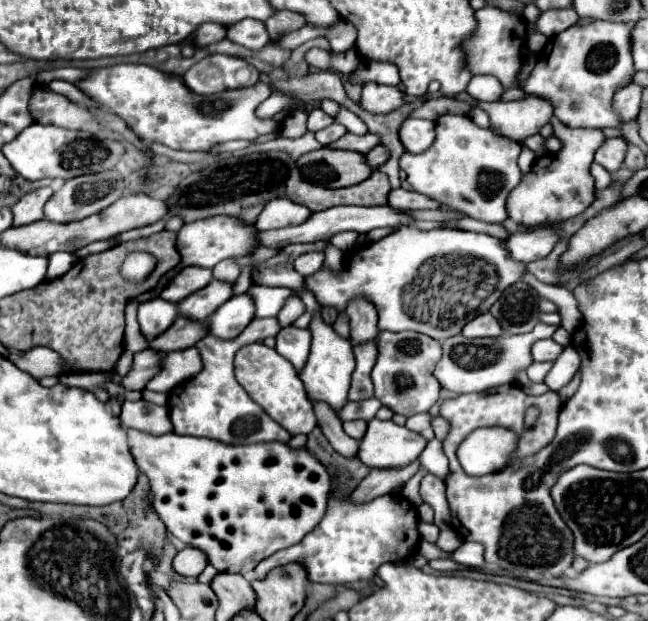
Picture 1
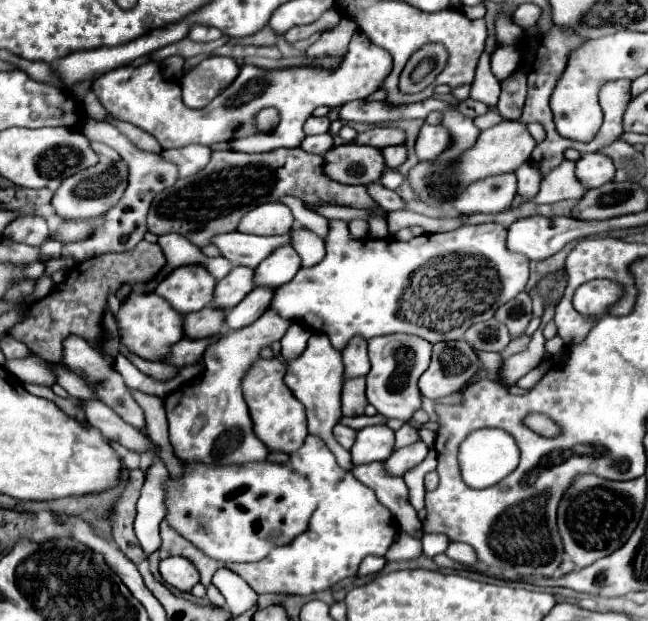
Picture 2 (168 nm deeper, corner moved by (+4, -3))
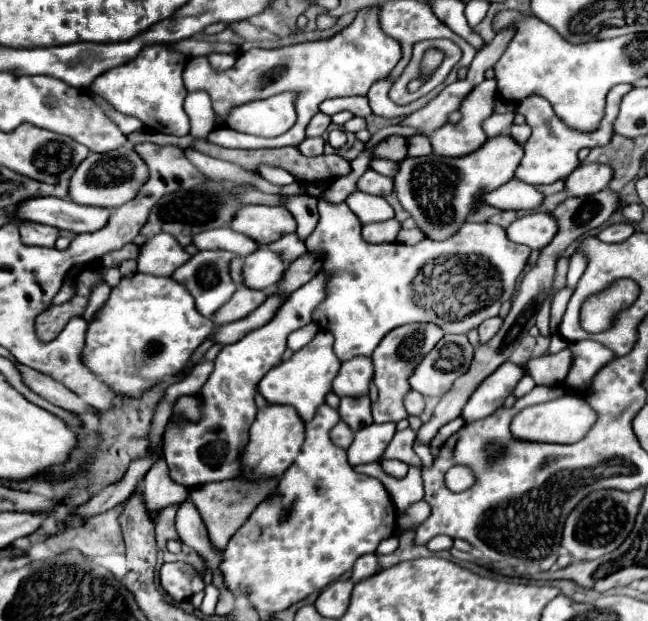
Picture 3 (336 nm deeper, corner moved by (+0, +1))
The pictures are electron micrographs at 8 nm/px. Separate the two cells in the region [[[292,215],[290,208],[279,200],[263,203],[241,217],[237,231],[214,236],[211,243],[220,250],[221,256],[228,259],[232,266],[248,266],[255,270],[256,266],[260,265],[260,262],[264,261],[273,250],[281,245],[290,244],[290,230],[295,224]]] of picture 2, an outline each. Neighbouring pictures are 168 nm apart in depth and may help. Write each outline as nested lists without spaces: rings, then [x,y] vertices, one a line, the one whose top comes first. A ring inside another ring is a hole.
[[[279,200],[263,203],[241,217],[237,230],[260,236],[290,234],[295,224],[292,215],[290,208]]]
[[[241,231],[221,233],[212,237],[214,244],[232,266],[248,266],[256,269],[265,257],[281,245],[290,244],[291,234],[280,236],[260,236]]]

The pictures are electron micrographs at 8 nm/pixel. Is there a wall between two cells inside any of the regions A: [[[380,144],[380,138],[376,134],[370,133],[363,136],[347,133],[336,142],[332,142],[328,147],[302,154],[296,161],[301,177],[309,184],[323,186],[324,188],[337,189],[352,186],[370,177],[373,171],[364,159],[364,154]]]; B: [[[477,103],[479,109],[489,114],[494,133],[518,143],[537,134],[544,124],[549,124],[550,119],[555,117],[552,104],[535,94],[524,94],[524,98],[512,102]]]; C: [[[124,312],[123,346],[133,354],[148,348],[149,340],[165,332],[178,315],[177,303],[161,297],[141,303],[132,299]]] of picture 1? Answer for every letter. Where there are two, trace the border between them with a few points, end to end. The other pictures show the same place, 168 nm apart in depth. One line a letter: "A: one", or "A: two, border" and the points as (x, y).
A: two, border (326, 147), (353, 150), (363, 154)
B: one
C: two, border (140, 303), (136, 308), (136, 318), (141, 333), (148, 340)

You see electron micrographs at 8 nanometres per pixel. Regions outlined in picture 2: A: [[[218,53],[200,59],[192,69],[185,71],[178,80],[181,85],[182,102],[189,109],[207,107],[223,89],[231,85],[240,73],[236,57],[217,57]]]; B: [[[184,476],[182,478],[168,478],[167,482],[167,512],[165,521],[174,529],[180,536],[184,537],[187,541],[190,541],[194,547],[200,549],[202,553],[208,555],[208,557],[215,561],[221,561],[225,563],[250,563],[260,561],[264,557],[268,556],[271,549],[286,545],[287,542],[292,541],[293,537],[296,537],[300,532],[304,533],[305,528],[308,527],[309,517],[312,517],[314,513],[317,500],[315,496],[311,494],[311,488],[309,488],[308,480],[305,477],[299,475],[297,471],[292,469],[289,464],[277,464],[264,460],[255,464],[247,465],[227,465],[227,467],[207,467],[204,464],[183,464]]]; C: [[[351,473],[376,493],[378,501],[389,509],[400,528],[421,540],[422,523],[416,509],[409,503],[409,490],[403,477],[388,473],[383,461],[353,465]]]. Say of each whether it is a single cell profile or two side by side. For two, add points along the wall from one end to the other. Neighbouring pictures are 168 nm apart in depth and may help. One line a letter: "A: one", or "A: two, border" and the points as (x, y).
A: one
B: one
C: one

